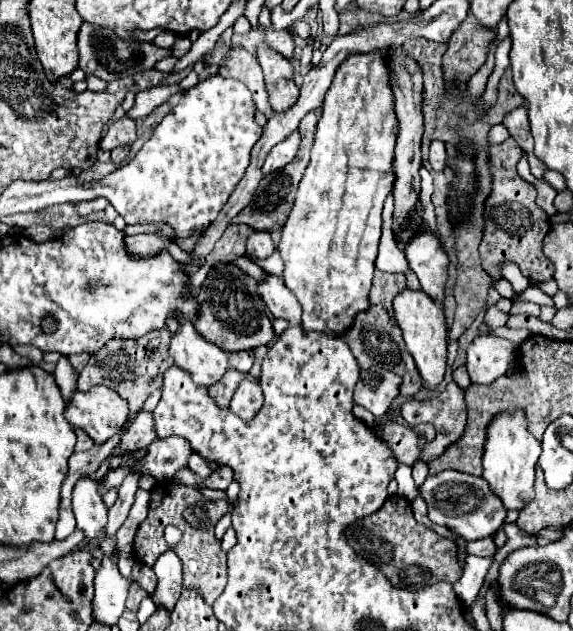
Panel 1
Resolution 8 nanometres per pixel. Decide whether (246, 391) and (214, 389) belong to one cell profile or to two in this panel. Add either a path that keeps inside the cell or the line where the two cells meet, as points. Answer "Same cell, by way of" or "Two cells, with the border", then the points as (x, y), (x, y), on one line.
Two cells, with the border (229, 409), (231, 399), (235, 393), (235, 390), (237, 389), (237, 386), (248, 377)

